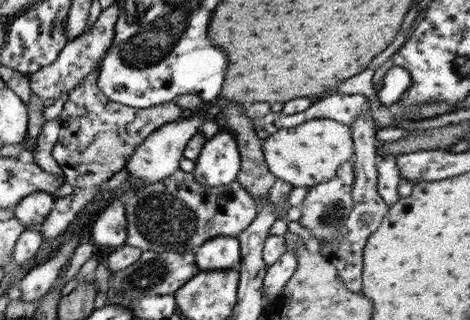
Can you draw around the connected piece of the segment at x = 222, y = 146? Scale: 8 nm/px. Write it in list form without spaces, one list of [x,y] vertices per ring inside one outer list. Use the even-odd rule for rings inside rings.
[[[222,126],[218,133],[206,139],[192,173],[203,185],[231,184],[241,170],[241,158],[236,135]]]

